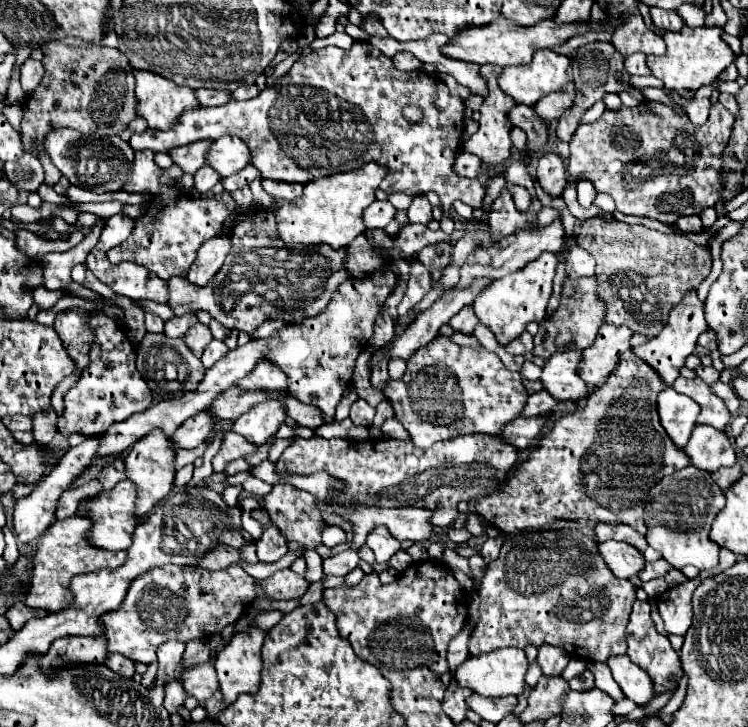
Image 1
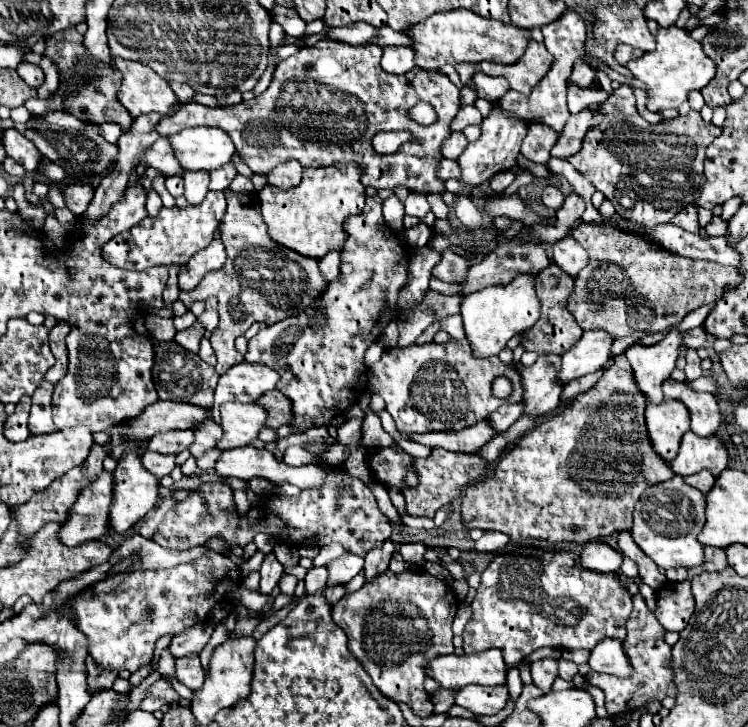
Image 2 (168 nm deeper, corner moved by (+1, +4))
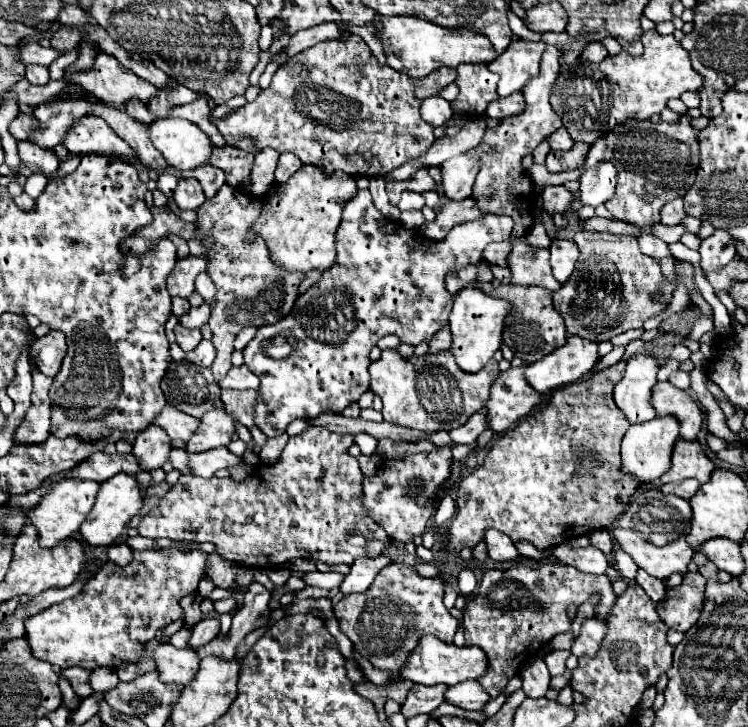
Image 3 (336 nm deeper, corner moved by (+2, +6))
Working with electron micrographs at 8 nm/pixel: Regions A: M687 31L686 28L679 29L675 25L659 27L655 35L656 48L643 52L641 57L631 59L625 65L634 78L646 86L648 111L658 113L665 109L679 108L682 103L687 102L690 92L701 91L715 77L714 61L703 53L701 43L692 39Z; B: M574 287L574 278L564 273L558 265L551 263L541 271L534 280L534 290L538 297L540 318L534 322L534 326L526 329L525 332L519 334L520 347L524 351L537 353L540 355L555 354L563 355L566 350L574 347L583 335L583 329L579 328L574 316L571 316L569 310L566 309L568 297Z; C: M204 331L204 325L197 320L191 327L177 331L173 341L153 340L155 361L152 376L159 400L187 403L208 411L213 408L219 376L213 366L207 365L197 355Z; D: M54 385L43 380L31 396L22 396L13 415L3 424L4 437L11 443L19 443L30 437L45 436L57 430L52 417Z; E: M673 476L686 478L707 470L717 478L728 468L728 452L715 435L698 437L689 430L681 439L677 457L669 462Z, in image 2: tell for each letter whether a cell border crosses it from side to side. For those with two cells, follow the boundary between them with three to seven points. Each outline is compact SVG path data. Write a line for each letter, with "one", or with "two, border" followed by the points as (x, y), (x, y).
A: one
B: one
C: two, border (174, 340), (187, 350), (197, 353)
D: two, border (31, 396), (31, 405), (27, 419), (27, 429), (31, 433)
E: one

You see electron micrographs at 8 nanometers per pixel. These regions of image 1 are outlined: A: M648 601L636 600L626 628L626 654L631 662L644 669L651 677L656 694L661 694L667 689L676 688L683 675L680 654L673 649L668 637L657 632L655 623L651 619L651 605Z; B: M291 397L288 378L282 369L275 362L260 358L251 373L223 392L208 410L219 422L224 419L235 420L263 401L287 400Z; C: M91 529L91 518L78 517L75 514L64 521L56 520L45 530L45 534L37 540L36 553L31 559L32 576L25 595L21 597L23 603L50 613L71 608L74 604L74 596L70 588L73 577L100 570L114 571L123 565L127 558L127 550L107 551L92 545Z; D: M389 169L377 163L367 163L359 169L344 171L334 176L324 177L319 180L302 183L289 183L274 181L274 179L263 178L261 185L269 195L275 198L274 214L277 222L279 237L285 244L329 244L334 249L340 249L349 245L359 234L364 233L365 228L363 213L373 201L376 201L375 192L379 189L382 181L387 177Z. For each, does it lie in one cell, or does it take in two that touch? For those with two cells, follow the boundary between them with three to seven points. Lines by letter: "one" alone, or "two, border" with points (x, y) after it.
A: one
B: two, border (236, 385), (244, 389), (287, 390)
C: one
D: two, border (304, 185), (302, 193), (296, 199), (275, 200)

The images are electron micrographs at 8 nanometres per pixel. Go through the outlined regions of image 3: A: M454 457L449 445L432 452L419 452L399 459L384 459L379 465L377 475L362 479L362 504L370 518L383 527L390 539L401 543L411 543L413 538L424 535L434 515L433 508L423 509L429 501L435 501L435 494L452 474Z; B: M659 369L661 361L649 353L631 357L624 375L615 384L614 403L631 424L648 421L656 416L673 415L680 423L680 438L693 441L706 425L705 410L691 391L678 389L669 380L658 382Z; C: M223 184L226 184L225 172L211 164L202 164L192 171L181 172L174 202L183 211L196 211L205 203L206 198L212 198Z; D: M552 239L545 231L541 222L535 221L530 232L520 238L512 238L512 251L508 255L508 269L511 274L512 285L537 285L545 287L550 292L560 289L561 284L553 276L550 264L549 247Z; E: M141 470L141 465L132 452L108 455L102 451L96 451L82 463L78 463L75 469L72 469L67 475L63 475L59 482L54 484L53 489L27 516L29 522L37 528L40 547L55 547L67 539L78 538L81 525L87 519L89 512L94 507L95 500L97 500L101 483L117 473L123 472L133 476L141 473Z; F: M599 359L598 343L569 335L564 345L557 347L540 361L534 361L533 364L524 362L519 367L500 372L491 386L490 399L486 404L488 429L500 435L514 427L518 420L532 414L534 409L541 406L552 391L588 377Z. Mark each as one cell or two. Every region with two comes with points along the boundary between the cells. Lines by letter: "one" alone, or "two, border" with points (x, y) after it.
A: one
B: two, border (658, 382), (652, 388), (650, 396), (650, 401), (656, 415)
C: two, border (181, 178), (193, 177), (201, 185), (201, 189), (206, 197)
D: two, border (528, 234), (527, 239), (532, 244), (548, 248)
E: two, border (66, 475), (94, 480), (100, 484)
F: two, border (531, 364), (524, 369), (524, 378), (531, 386), (545, 396)

